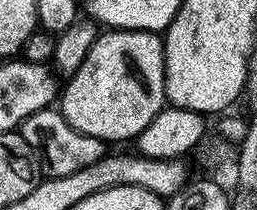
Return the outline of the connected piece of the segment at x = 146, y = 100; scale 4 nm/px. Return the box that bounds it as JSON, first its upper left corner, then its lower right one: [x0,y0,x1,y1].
[60,28,167,143]

